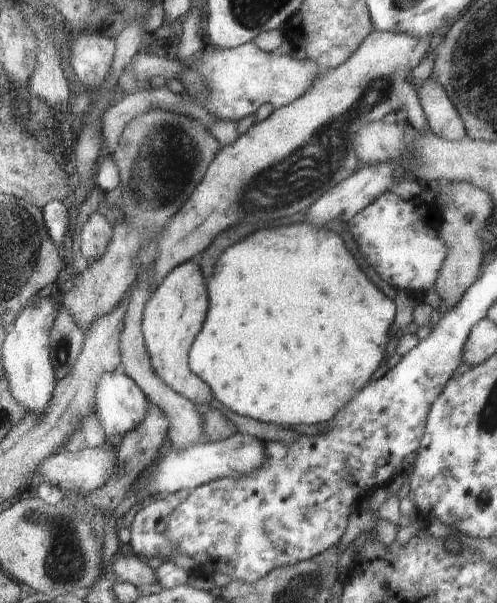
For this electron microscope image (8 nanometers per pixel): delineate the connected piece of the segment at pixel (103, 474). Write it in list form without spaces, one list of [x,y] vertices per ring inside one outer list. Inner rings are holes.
[[[103,445],[98,447],[90,447],[82,449],[78,452],[69,452],[67,449],[62,449],[60,453],[56,453],[50,459],[44,459],[38,463],[35,479],[30,481],[30,489],[37,487],[41,481],[52,481],[56,485],[60,485],[64,491],[79,491],[86,493],[94,491],[98,487],[102,487],[106,481],[114,474],[114,467],[118,463],[118,453],[116,447]]]

